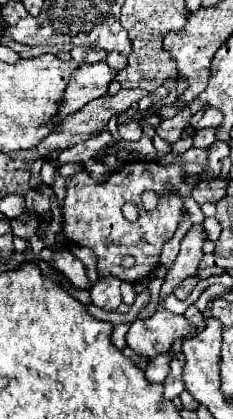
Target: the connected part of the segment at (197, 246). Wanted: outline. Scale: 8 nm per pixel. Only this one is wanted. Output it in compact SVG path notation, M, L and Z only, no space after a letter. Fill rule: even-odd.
M193 224L189 228L189 232L183 236L181 240L181 252L177 256L177 260L173 262L173 266L169 268L169 274L161 286L161 298L165 298L167 294L173 292L173 288L177 288L185 278L193 276L199 260L203 258L203 242L207 240L207 232L203 228L203 224Z

